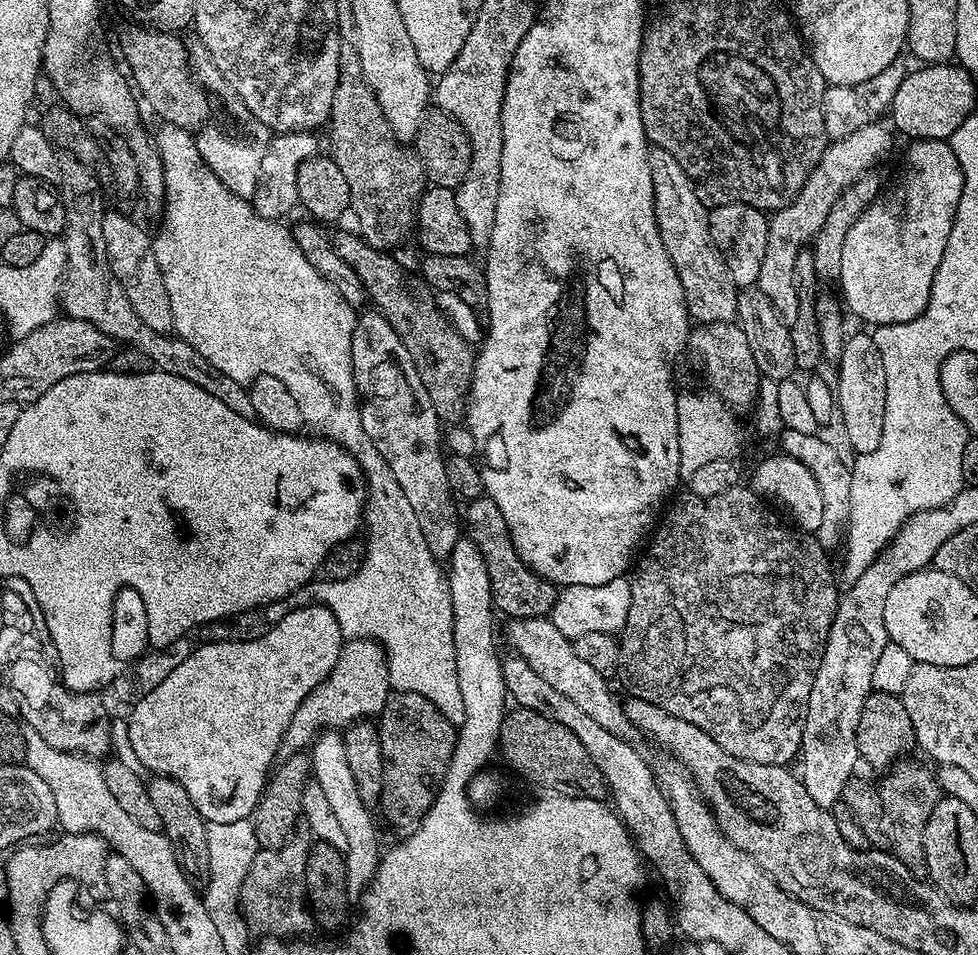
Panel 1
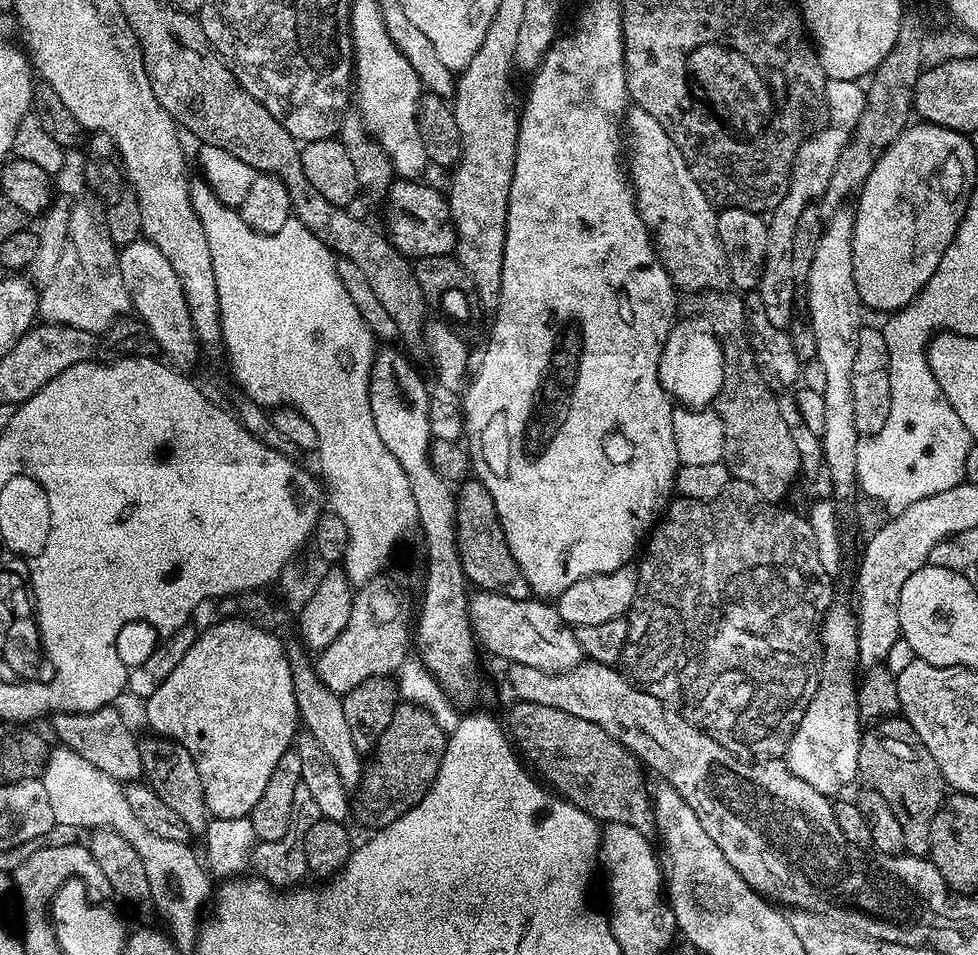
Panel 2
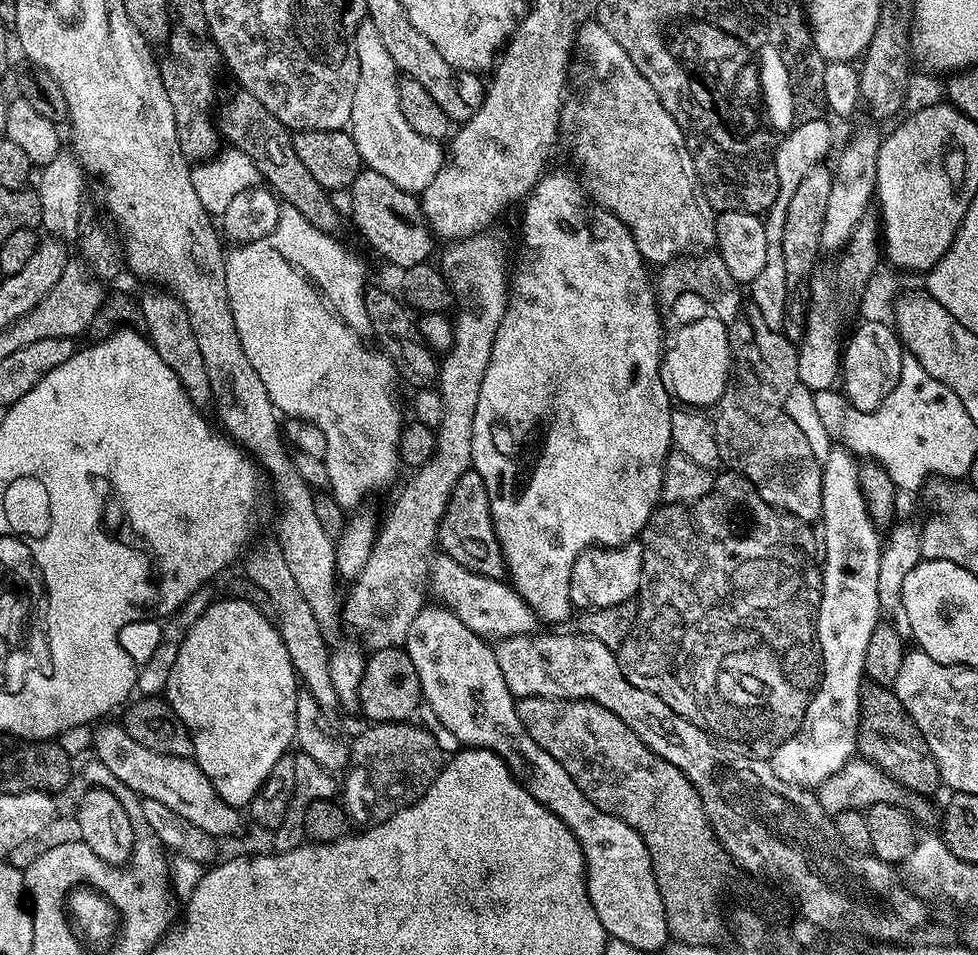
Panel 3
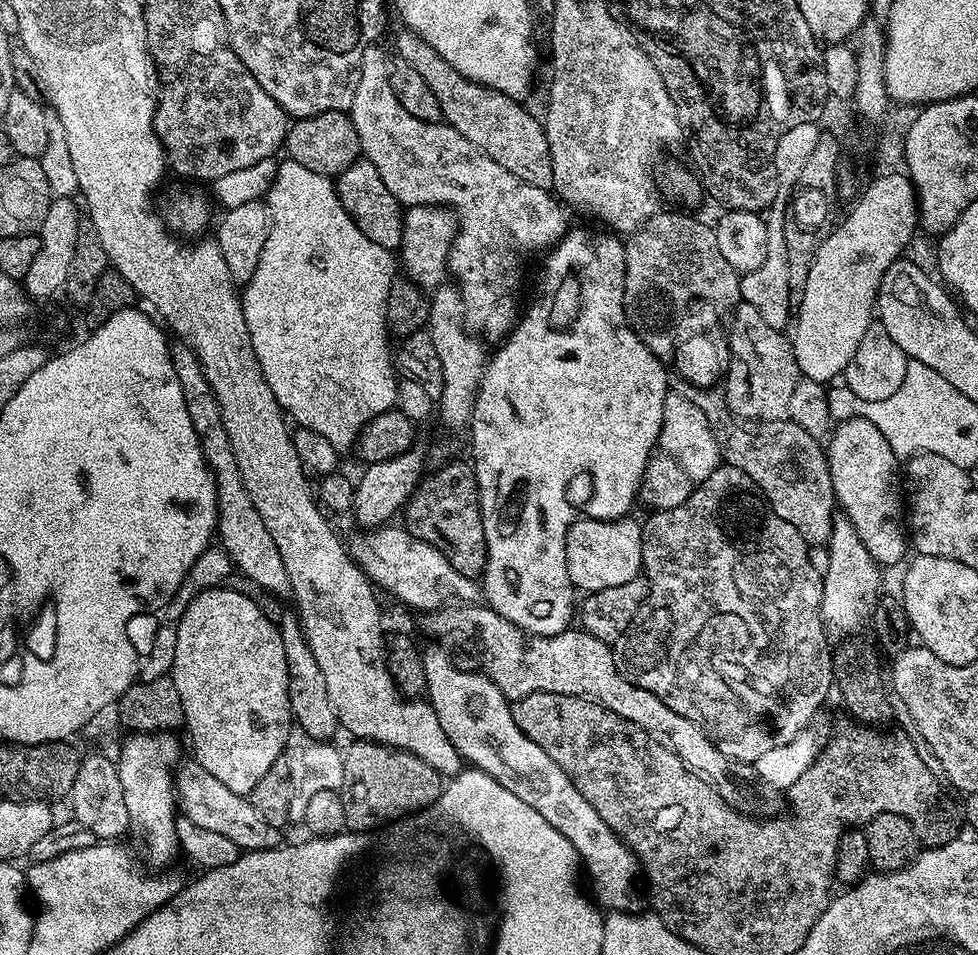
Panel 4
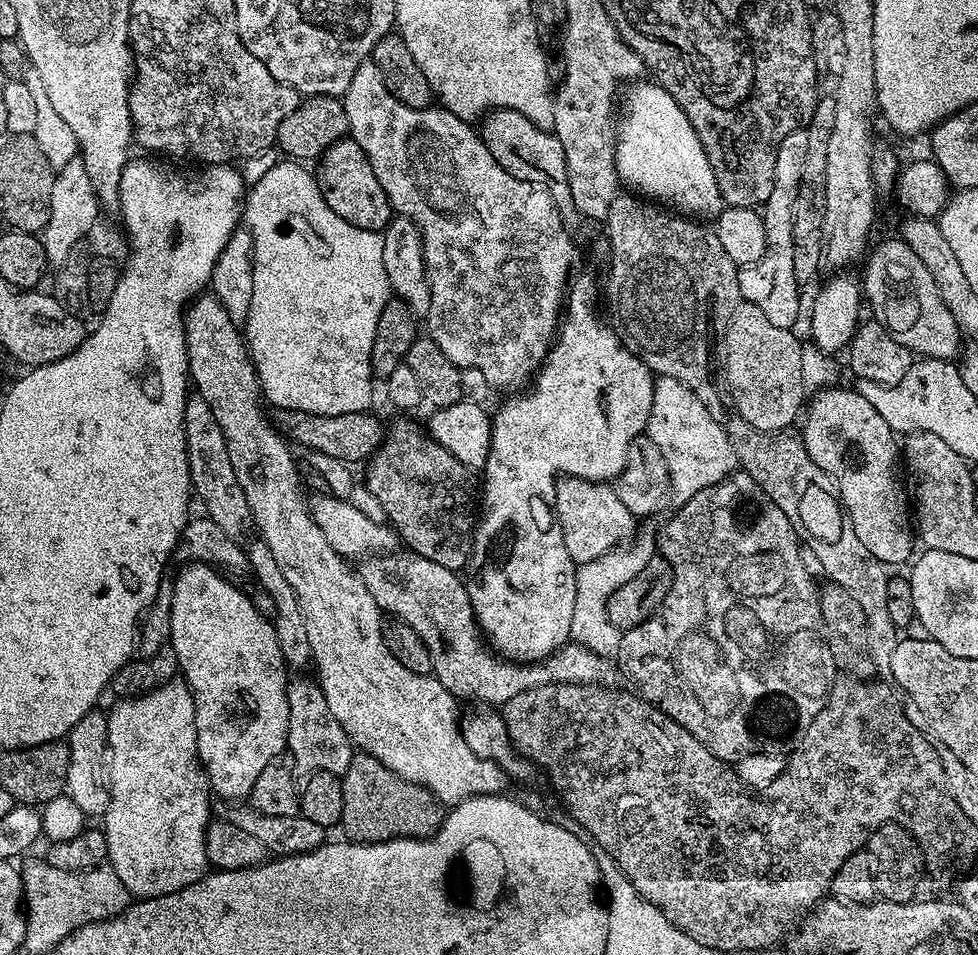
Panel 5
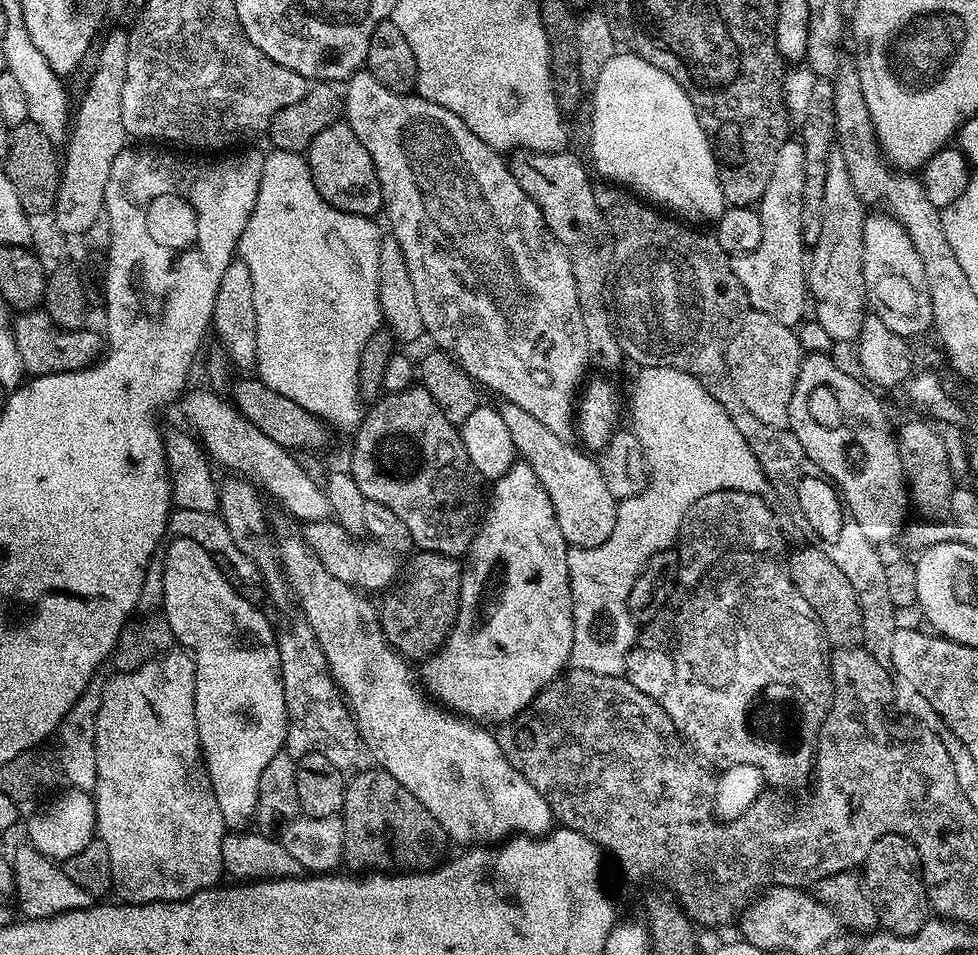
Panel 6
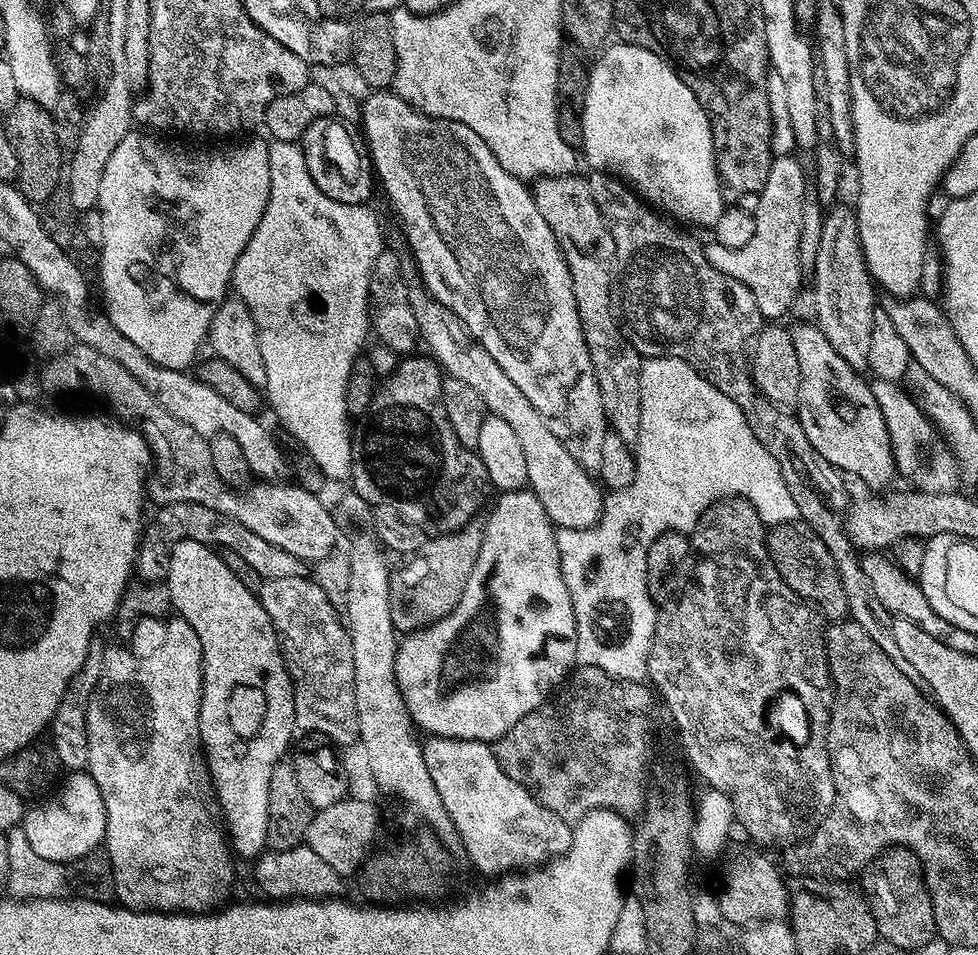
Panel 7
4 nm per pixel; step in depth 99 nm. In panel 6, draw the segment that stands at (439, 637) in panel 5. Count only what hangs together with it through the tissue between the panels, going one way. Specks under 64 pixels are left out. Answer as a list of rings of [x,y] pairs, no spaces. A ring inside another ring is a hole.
[[[330,518],[305,523],[303,528],[302,535],[305,544],[311,548],[312,553],[318,558],[318,562],[322,562],[322,566],[326,566],[326,570],[330,570],[330,574],[334,574],[334,578],[338,578],[342,582],[352,585],[353,588],[363,590],[368,594],[380,591],[383,593],[393,587],[402,568],[402,564],[396,561],[398,556],[393,549],[385,548],[379,542],[363,544],[363,539],[349,536],[341,524]]]

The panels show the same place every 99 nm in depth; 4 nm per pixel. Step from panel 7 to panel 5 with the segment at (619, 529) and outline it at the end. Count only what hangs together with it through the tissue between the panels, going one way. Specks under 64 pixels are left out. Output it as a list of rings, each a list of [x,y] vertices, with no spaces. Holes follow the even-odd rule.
[[[655,377],[654,402],[646,434],[662,450],[670,470],[670,496],[677,505],[686,503],[698,490],[714,486],[737,471],[736,455],[728,437],[728,429],[712,417],[713,409],[703,404],[698,394],[692,392],[677,378]],[[637,531],[627,542],[618,544],[606,554],[602,554],[602,558],[594,558],[590,562],[586,562],[576,568],[574,618],[570,618],[571,639],[575,643],[581,644],[586,650],[590,650],[594,654],[605,658],[615,657],[622,635],[621,629],[615,628],[608,617],[608,599],[610,594],[614,594],[614,590],[618,590],[618,586],[626,586],[626,582],[630,582],[630,578],[634,578],[634,574],[640,573],[642,566],[646,566],[646,562],[650,562],[650,558],[657,555],[658,552],[657,533],[655,531],[639,532]]]

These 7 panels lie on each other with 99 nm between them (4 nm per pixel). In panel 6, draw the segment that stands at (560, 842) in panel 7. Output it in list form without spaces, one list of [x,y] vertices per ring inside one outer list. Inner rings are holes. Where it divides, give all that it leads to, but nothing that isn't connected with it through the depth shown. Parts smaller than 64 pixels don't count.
[[[303,535],[284,536],[280,544],[278,540],[278,559],[295,599],[300,599],[303,619],[314,630],[322,654],[326,654],[328,669],[352,713],[363,747],[372,751],[376,759],[373,761],[379,767],[398,778],[398,782],[402,782],[402,786],[406,786],[406,790],[438,818],[438,826],[446,830],[449,841],[456,843],[457,840],[464,844],[460,846],[472,846],[477,842],[496,842],[509,834],[542,836],[553,831],[554,817],[546,798],[542,798],[542,794],[538,794],[538,790],[534,790],[534,786],[530,786],[523,774],[504,757],[499,739],[493,733],[491,736],[487,727],[477,726],[429,699],[413,669],[412,672],[408,669],[411,668],[409,661],[381,632],[377,609],[374,604],[372,608],[367,595],[334,578],[305,544]]]

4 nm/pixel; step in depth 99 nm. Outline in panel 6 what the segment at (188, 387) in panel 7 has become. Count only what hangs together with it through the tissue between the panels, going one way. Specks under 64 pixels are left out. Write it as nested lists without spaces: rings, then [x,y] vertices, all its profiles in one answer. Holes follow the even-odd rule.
[[[189,391],[183,397],[184,416],[192,423],[191,431],[198,437],[204,452],[217,465],[220,463],[233,468],[233,473],[243,474],[252,484],[264,492],[268,491],[299,522],[329,519],[332,507],[327,491],[321,485],[310,482],[306,470],[298,466],[295,455],[289,449],[278,446],[278,442],[266,438],[258,426],[249,422],[231,403],[224,402],[215,391],[207,391]]]

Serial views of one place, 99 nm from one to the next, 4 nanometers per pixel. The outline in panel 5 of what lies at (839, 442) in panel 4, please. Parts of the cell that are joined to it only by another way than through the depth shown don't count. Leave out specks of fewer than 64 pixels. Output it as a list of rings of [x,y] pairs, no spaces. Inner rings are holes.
[[[827,387],[813,395],[814,400],[809,401],[804,412],[803,420],[805,420],[804,428],[800,430],[801,437],[811,460],[833,480],[850,530],[862,546],[885,566],[902,564],[913,557],[912,550],[914,546],[916,547],[916,538],[910,513],[910,500],[909,497],[908,500],[906,498],[908,492],[905,483],[903,486],[898,481],[902,456],[899,441],[896,442],[897,435],[864,396],[854,388],[840,387]]]

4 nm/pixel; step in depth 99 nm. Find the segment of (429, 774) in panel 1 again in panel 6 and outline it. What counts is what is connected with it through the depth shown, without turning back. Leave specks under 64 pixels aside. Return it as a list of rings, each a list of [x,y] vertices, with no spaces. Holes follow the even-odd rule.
[[[371,766],[365,772],[360,772],[356,777],[349,779],[344,786],[344,854],[342,857],[345,865],[349,864],[352,870],[427,870],[436,867],[445,859],[444,851],[450,847],[446,830],[438,826],[438,818],[383,768]]]

